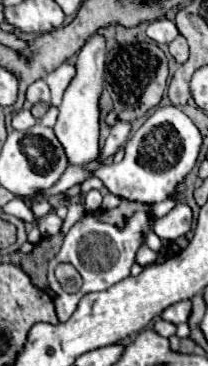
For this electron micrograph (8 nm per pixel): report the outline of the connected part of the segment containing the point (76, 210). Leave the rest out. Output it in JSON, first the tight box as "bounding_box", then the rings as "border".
{"bounding_box":[61,203,86,234],"border":[[[69,203],[67,216],[63,221],[63,226],[61,231],[66,234],[68,230],[77,222],[83,215],[85,215],[86,211],[81,203]]]}

